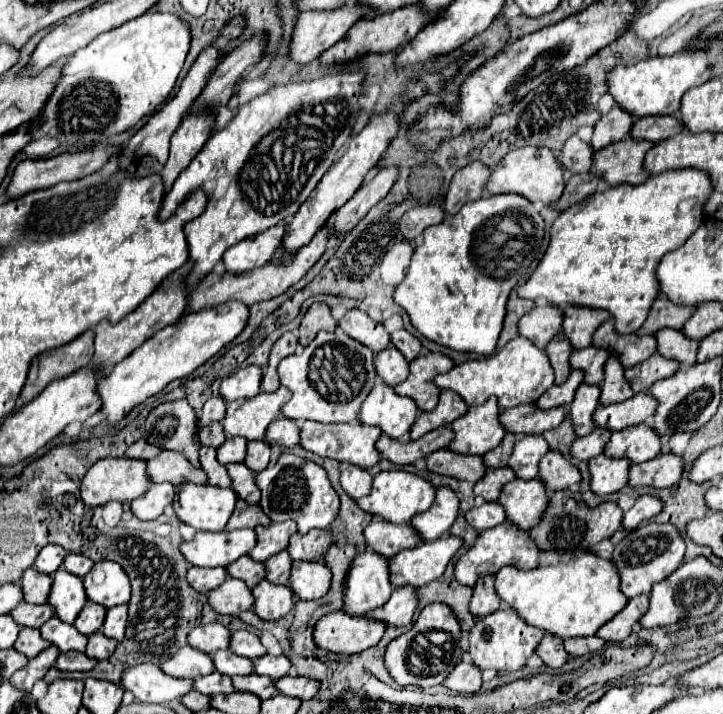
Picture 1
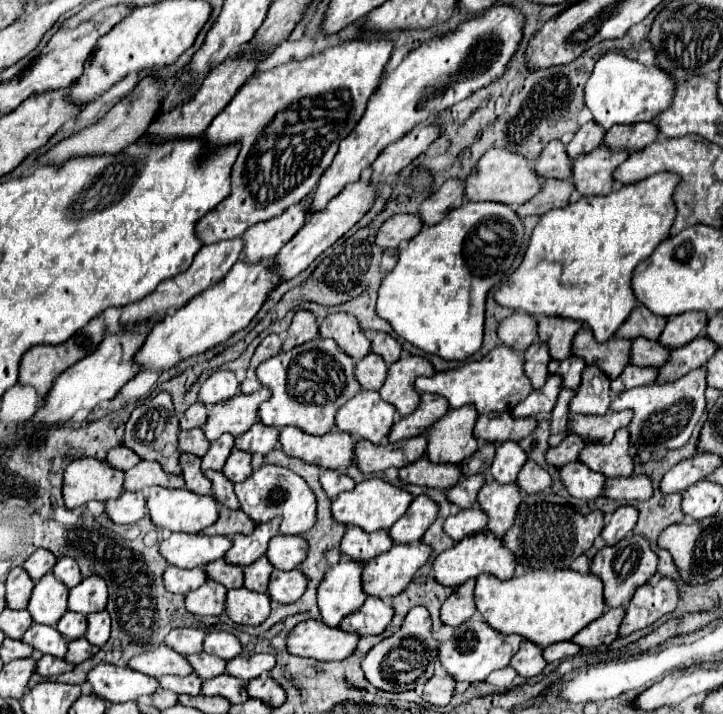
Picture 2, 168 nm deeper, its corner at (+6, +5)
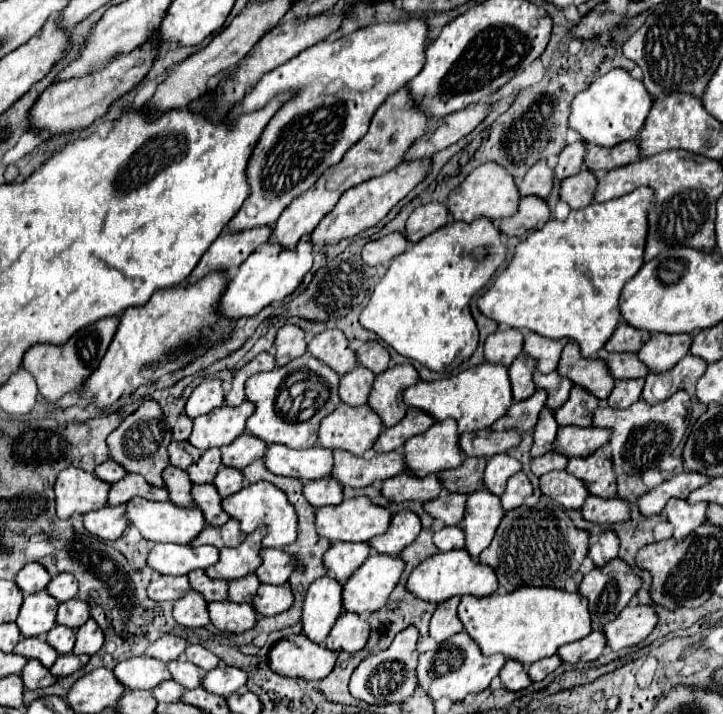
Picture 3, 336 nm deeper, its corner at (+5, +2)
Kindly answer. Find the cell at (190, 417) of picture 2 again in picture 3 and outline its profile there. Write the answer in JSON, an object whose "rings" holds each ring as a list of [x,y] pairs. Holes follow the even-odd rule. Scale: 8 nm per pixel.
{"rings":[[[181,415],[177,419],[177,423],[173,425],[173,439],[175,441],[187,441],[189,435],[191,435],[191,427],[193,427],[193,421],[187,417],[187,415]]]}

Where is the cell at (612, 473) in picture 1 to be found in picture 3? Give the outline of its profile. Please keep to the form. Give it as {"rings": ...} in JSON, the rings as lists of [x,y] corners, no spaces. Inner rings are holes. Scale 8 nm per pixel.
{"rings":[[[551,471],[539,479],[539,489],[543,495],[551,497],[565,509],[581,509],[589,497],[587,487],[581,479],[569,475],[567,471]]]}

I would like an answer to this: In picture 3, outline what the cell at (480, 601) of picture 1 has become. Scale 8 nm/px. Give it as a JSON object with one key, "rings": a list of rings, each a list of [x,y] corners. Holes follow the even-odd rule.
{"rings":[[[447,599],[445,603],[439,603],[433,617],[431,617],[431,623],[429,623],[429,635],[441,643],[443,639],[451,639],[453,635],[461,633],[463,631],[463,625],[457,617],[457,605],[459,605],[461,599]]]}

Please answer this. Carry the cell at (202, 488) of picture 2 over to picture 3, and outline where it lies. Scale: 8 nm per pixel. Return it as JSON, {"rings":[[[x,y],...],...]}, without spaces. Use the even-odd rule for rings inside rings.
{"rings":[[[169,465],[163,471],[163,479],[165,479],[165,489],[169,491],[169,501],[179,507],[191,507],[193,499],[191,499],[189,475],[185,471]]]}

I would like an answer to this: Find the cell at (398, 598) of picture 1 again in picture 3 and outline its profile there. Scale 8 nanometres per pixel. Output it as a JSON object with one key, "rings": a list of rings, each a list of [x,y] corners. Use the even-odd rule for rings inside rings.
{"rings":[[[341,613],[335,621],[331,633],[327,635],[325,647],[331,651],[347,651],[355,653],[367,645],[369,623],[357,613]]]}

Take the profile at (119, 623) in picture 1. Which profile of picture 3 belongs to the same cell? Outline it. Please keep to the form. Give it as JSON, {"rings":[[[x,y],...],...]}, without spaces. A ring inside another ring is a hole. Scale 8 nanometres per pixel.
{"rings":[[[89,619],[85,625],[81,625],[77,629],[77,641],[73,647],[75,655],[95,655],[103,645],[103,631],[99,629],[99,625]]]}

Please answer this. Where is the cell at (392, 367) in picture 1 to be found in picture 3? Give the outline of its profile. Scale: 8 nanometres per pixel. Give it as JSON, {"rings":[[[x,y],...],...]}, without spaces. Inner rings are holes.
{"rings":[[[357,365],[353,371],[349,371],[341,377],[341,383],[339,383],[341,401],[351,407],[365,405],[373,381],[375,381],[375,375],[369,369]]]}

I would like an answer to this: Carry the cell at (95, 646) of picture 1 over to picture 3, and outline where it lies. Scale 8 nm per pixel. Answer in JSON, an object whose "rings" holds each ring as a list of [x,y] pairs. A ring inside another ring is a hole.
{"rings":[[[67,653],[67,655],[59,655],[55,665],[49,669],[51,675],[55,677],[67,677],[71,673],[75,673],[77,669],[81,669],[85,663],[89,661],[87,655],[73,655],[73,653]]]}

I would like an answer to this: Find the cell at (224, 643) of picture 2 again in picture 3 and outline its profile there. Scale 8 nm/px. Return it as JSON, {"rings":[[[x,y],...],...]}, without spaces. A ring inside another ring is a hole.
{"rings":[[[189,645],[189,647],[185,649],[183,657],[185,657],[187,661],[191,661],[193,665],[201,667],[203,671],[211,671],[211,669],[215,669],[215,667],[219,665],[219,657],[213,655],[211,651],[207,651],[205,647],[199,647],[199,645]]]}

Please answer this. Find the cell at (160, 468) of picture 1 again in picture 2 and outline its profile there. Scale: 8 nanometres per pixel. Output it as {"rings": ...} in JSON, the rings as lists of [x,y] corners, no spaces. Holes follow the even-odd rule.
{"rings":[[[142,460],[132,470],[126,472],[124,490],[144,490],[148,486],[166,486],[166,488],[184,488],[184,480],[178,474],[168,474],[154,460]]]}

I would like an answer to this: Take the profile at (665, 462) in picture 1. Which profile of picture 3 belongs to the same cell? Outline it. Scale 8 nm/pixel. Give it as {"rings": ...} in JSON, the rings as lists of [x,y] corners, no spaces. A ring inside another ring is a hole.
{"rings":[[[589,495],[589,499],[585,499],[583,507],[579,509],[583,519],[597,523],[597,525],[613,525],[613,523],[623,523],[629,519],[629,503],[623,499],[599,499]]]}

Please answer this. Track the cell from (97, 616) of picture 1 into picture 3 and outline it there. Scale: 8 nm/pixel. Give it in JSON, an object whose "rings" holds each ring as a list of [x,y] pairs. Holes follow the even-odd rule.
{"rings":[[[55,625],[45,641],[59,653],[59,655],[65,655],[65,653],[71,653],[73,649],[73,643],[75,643],[75,631],[69,629],[69,627],[63,627],[63,625]]]}

